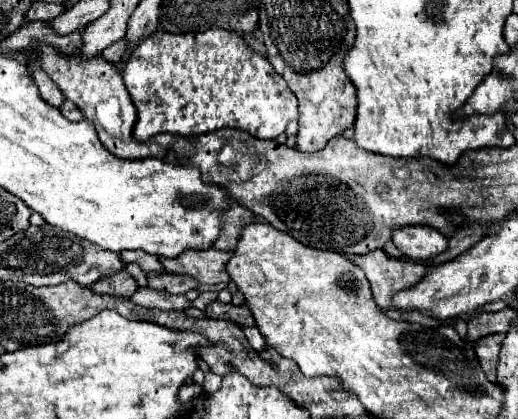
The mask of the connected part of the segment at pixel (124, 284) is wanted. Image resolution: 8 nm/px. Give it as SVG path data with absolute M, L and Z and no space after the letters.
M124 271L124 273L116 273L116 277L104 277L104 281L96 281L96 285L90 287L96 289L96 293L130 297L138 289L138 283L128 271Z

